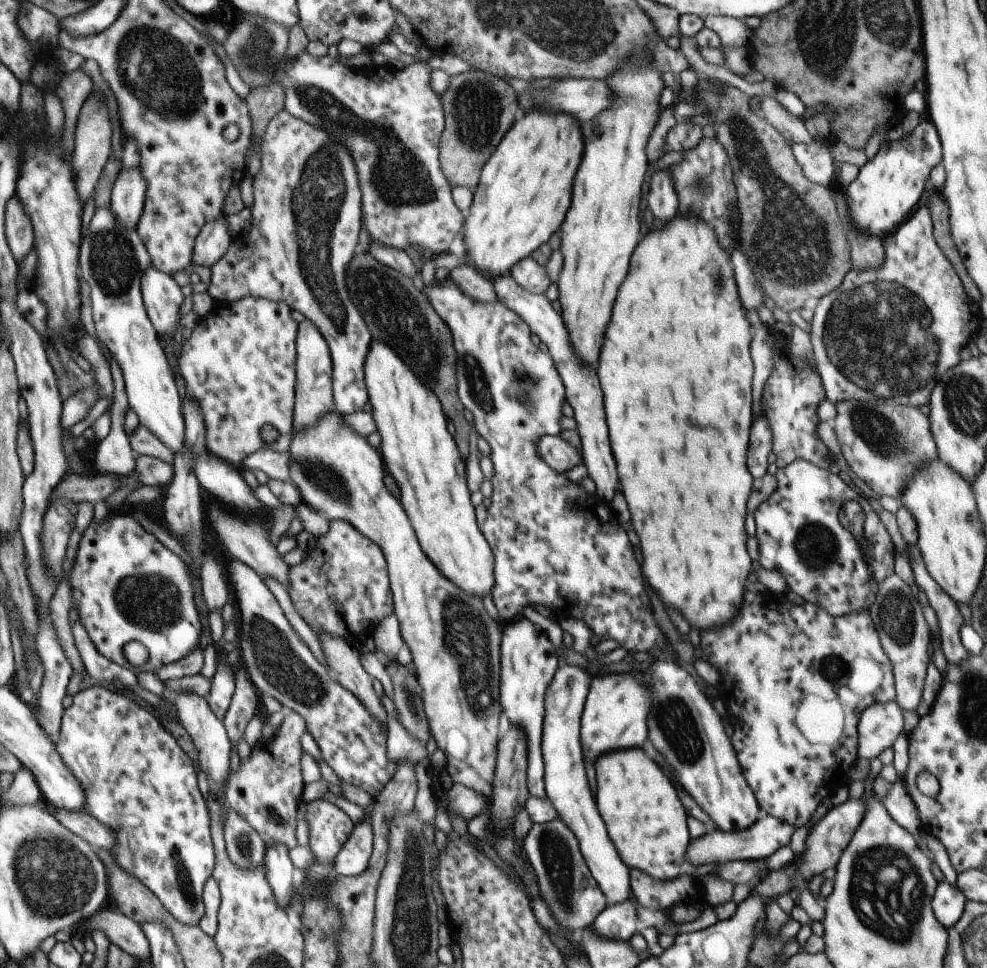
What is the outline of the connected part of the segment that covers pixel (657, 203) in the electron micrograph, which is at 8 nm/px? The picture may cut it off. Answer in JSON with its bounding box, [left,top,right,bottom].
[650,170,679,220]

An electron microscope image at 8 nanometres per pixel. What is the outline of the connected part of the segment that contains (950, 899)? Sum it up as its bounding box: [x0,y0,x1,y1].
[932,881,967,930]

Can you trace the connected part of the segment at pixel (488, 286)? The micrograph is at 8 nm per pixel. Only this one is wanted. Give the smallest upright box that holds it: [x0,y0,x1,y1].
[446,264,500,303]

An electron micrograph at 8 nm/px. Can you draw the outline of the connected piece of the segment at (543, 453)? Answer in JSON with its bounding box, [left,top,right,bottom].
[536,436,580,472]

